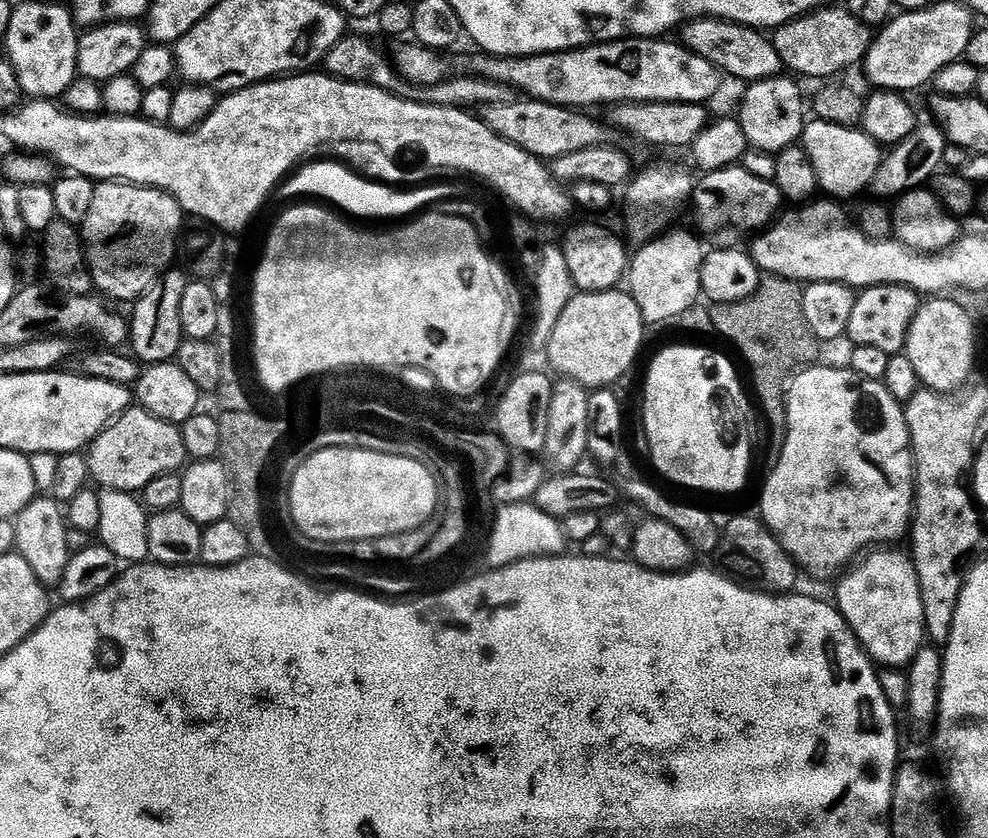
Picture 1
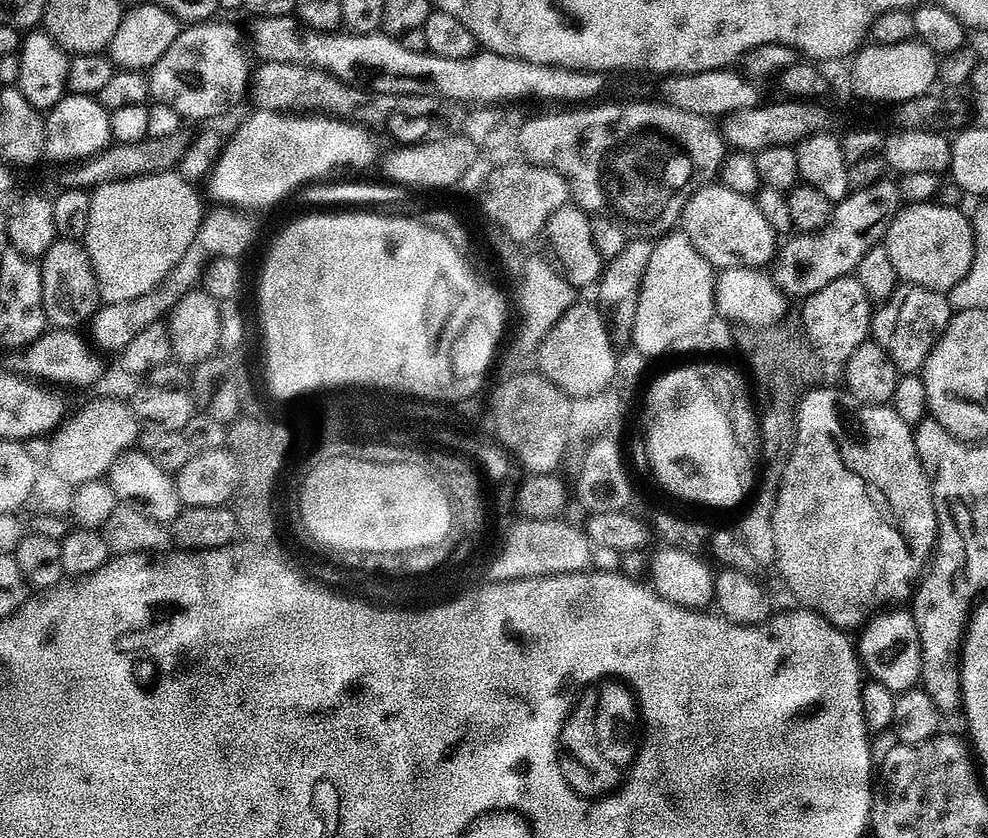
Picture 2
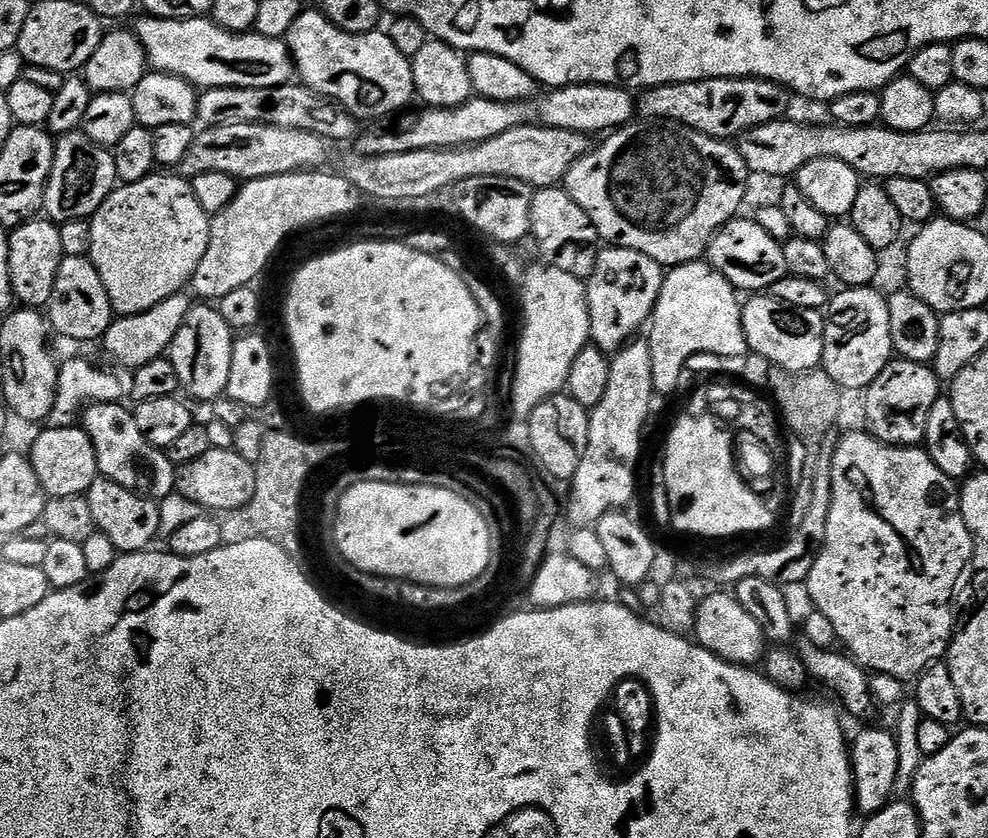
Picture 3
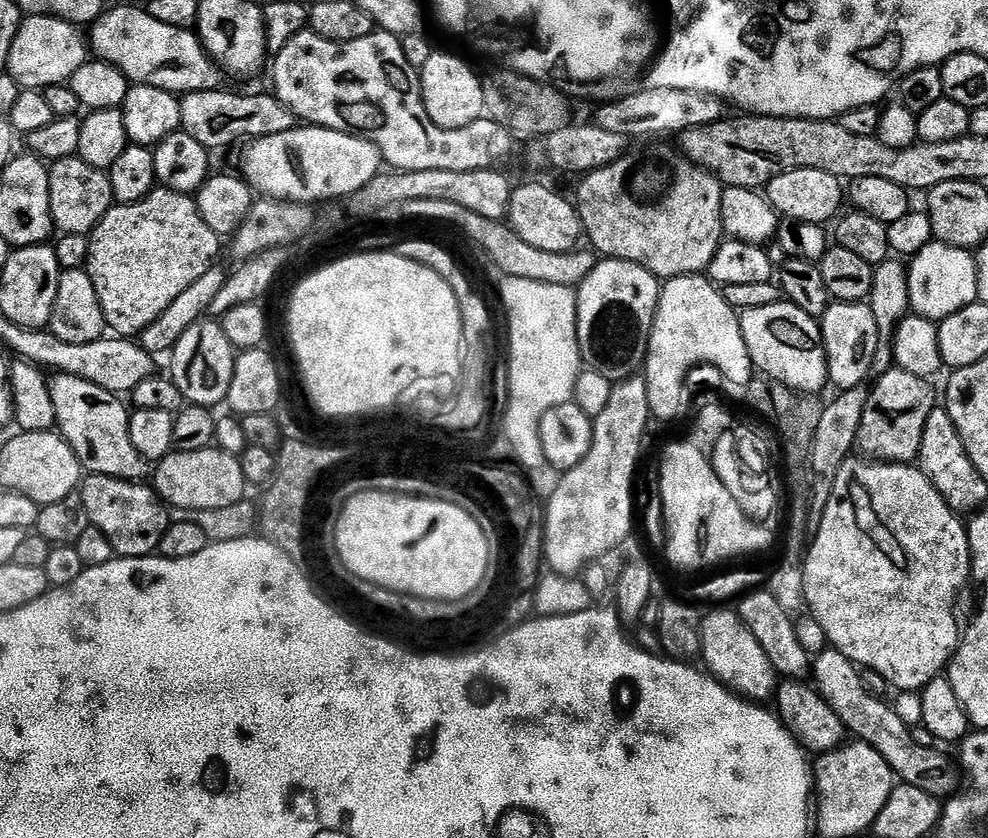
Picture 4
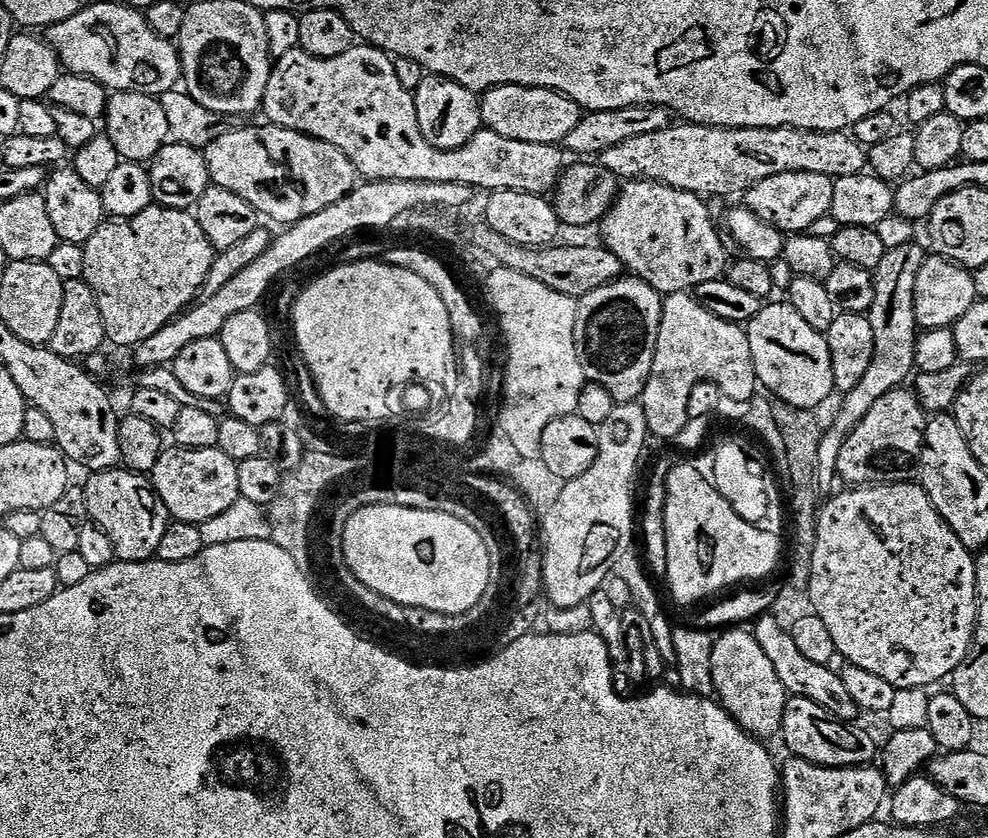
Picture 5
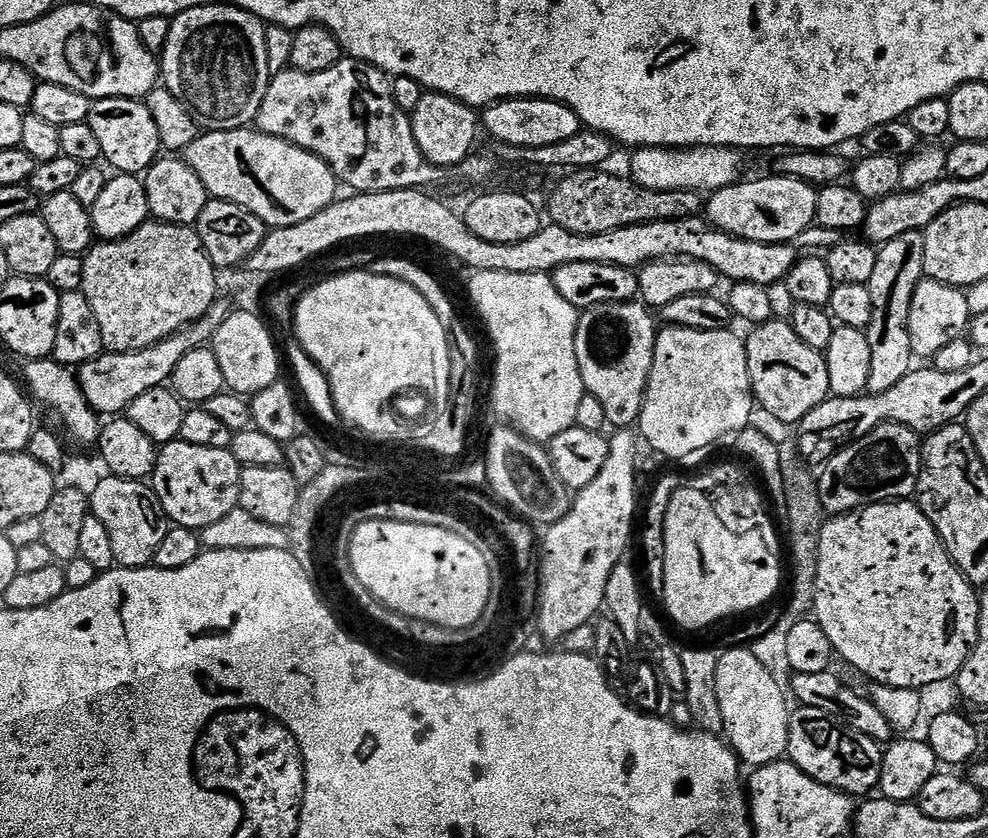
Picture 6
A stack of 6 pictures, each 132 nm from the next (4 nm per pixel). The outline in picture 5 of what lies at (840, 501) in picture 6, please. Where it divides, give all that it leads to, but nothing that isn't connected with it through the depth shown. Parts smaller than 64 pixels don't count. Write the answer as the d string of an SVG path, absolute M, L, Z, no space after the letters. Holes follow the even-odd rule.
M901 386L895 388L886 398L881 398L870 409L870 414L858 422L858 426L846 438L846 446L842 446L842 454L838 454L837 477L845 480L848 486L891 486L894 484L911 484L917 479L920 466L920 455L924 449L924 425L926 413L924 407L916 399L915 391Z

